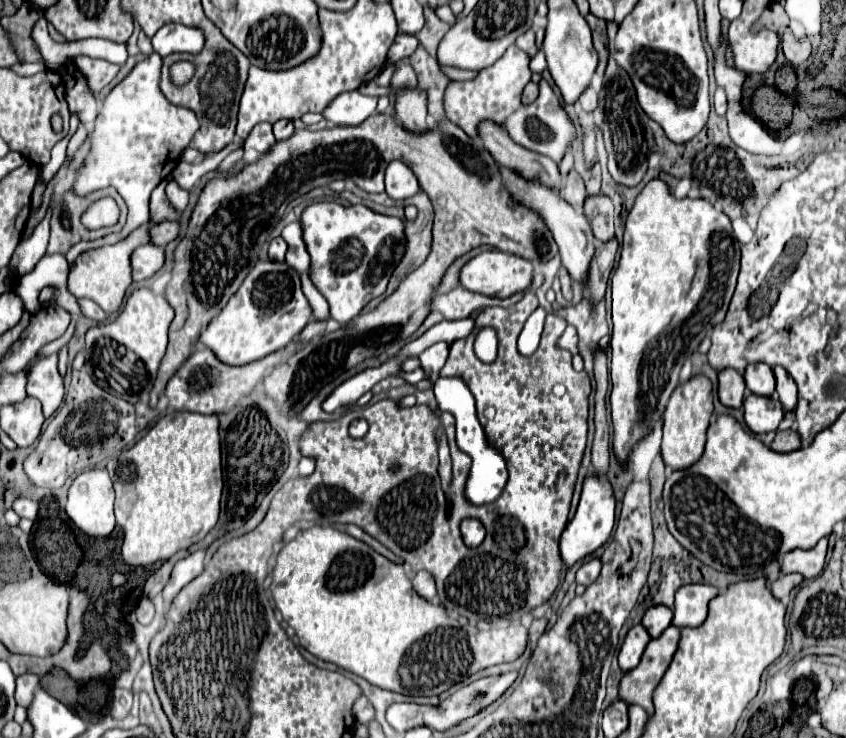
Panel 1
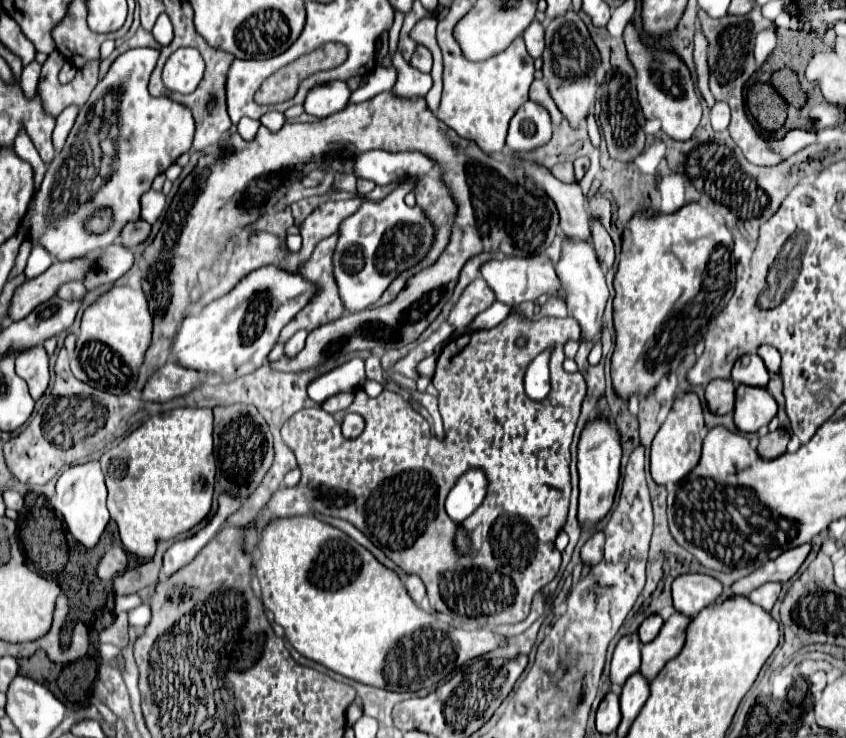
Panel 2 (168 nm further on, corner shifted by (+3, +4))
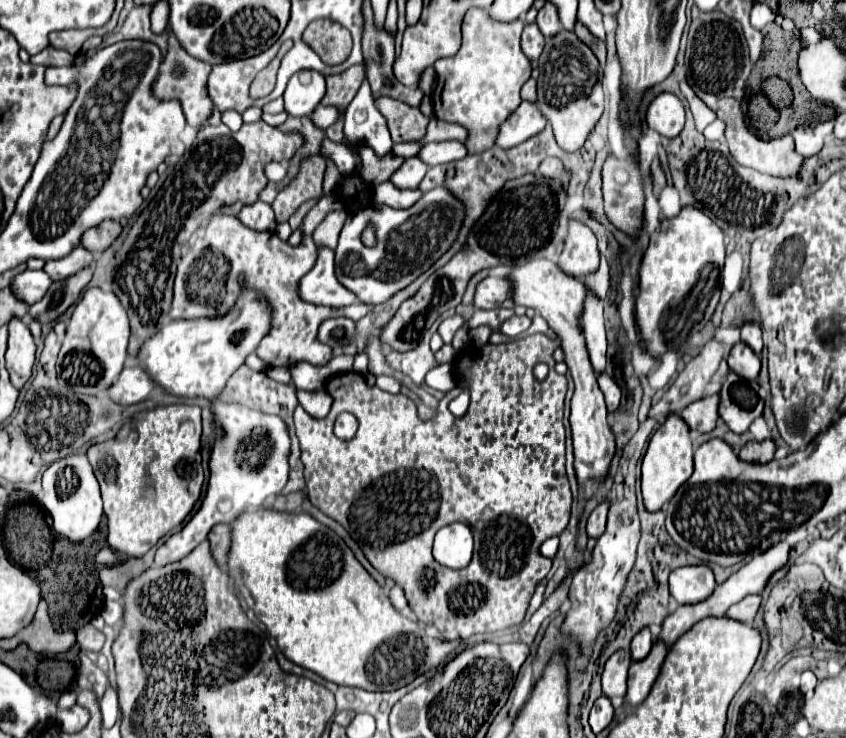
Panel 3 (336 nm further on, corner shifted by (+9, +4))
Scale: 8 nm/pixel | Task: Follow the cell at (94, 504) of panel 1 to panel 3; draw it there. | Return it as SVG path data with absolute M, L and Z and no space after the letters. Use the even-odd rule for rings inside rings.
M70 454L66 458L56 460L42 474L42 488L44 488L42 504L50 512L54 520L54 530L58 534L66 536L72 542L82 542L98 528L102 518L102 498L98 480L84 454Z

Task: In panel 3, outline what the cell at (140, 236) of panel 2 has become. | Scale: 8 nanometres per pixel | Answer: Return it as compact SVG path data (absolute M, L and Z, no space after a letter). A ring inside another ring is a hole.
M104 220L102 224L86 230L80 238L80 244L90 250L90 252L102 252L106 250L120 234L120 224L118 222L112 222L112 220Z

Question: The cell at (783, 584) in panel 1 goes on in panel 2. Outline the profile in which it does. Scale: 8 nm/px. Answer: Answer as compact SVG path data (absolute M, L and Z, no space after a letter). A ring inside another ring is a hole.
M768 582L768 584L762 584L760 588L756 588L754 592L750 592L750 600L754 604L762 606L764 610L772 610L772 606L776 604L776 600L780 596L780 590L782 590L780 582Z

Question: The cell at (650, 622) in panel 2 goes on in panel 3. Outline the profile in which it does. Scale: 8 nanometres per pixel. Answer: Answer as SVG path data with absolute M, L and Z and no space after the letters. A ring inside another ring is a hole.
M644 628L644 632L638 632L634 638L632 638L632 644L630 644L630 656L632 660L642 660L648 656L652 648L652 636L650 636L650 630Z

